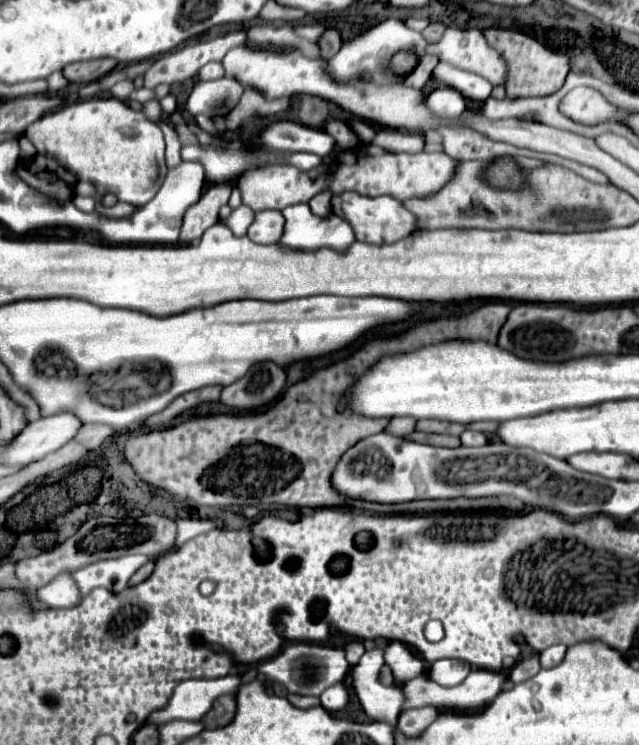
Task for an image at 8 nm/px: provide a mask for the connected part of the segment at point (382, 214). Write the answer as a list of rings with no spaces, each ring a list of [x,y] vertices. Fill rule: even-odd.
[[[346,191],[346,193],[336,195],[336,197],[340,197],[344,219],[352,225],[356,239],[362,243],[374,243],[374,245],[394,243],[394,241],[400,241],[400,239],[418,231],[416,215],[412,211],[408,211],[402,205],[402,201],[396,201],[394,197],[388,197],[388,195],[364,197],[364,195],[352,193],[352,191]]]

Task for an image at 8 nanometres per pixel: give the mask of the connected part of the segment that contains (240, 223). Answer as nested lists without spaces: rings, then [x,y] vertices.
[[[240,205],[238,209],[234,209],[232,215],[228,217],[228,227],[238,237],[246,235],[246,225],[250,223],[252,223],[252,209],[248,209],[246,205]]]

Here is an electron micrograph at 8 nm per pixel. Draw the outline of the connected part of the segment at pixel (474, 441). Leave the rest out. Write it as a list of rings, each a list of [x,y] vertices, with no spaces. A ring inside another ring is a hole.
[[[464,431],[460,435],[460,439],[462,439],[462,445],[468,445],[468,447],[478,447],[478,445],[488,443],[488,437],[484,433],[476,433],[476,431]]]

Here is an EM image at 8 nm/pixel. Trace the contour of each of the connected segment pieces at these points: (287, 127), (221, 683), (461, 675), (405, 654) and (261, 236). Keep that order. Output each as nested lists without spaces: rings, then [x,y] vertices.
[[[290,121],[268,125],[266,131],[262,133],[262,141],[268,149],[290,153],[304,151],[304,153],[316,153],[320,157],[328,157],[334,153],[334,139],[328,133]]]
[[[226,675],[222,679],[212,681],[184,681],[174,689],[172,699],[160,711],[154,711],[148,721],[150,723],[166,723],[172,719],[186,719],[186,721],[200,721],[210,709],[212,703],[220,695],[236,693],[240,687],[238,675]]]
[[[440,659],[430,665],[428,677],[442,687],[454,687],[454,685],[460,685],[470,671],[472,671],[472,667],[466,661]]]
[[[392,641],[388,645],[388,649],[384,649],[384,661],[392,669],[394,679],[396,679],[398,685],[404,685],[406,681],[410,681],[410,679],[418,677],[420,673],[424,673],[424,663],[416,657],[418,655],[414,655],[400,641]]]
[[[266,209],[264,213],[256,213],[254,223],[248,227],[248,237],[254,243],[262,243],[262,245],[270,245],[270,243],[278,243],[282,237],[284,229],[284,217],[282,213],[276,213],[276,209]]]

